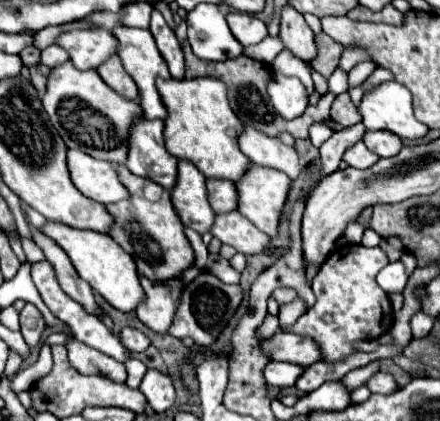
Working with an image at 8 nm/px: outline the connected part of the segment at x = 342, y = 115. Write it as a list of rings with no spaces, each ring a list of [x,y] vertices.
[[[344,92],[344,94],[336,96],[336,100],[334,100],[334,104],[332,104],[330,114],[332,114],[332,120],[334,120],[336,124],[344,126],[344,128],[346,128],[346,126],[354,126],[354,124],[362,122],[362,116],[358,114],[358,108],[352,104],[352,100],[350,100],[350,94],[348,94],[348,92]]]

